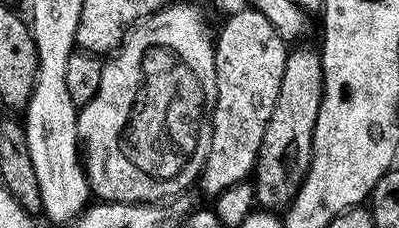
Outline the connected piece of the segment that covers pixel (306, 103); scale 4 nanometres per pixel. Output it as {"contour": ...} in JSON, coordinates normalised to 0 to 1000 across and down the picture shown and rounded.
{"contour":[[[797,211],[739,215],[719,237],[714,329],[704,346],[699,452],[684,469],[674,531],[664,548],[647,693],[639,702],[634,825],[642,895],[667,925],[704,925],[729,895],[747,829],[742,781],[734,785],[717,732],[717,697],[744,627],[754,588],[777,588],[789,566],[799,452],[810,399],[810,259]]]}

